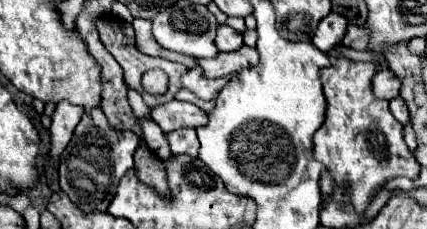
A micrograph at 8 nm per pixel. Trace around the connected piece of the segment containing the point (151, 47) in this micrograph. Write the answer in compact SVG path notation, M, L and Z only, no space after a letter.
M133 20L133 28L135 28L135 40L137 40L137 48L143 52L143 54L149 54L149 56L159 56L159 58L165 58L165 60L171 60L171 62L179 62L187 68L193 68L195 66L195 58L191 56L185 56L185 54L175 54L175 52L169 52L165 48L161 48L155 40L153 40L153 34L151 34L151 22L147 20Z

